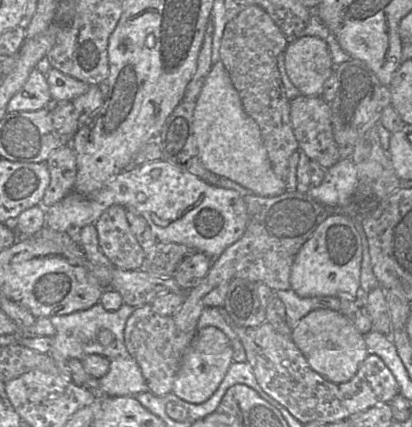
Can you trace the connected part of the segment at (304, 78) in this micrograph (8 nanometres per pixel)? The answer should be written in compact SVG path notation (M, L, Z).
M316 36L297 37L290 39L284 55L286 73L300 93L311 97L321 96L325 82L335 69L327 43Z

